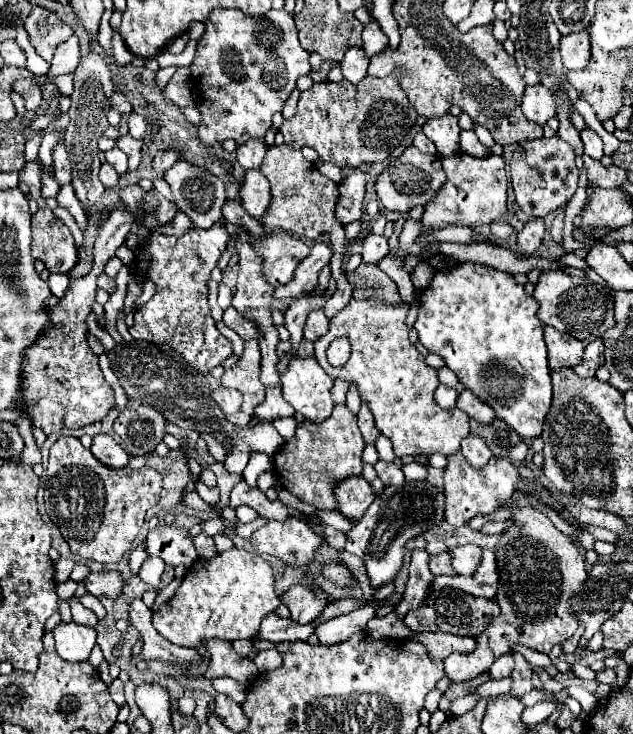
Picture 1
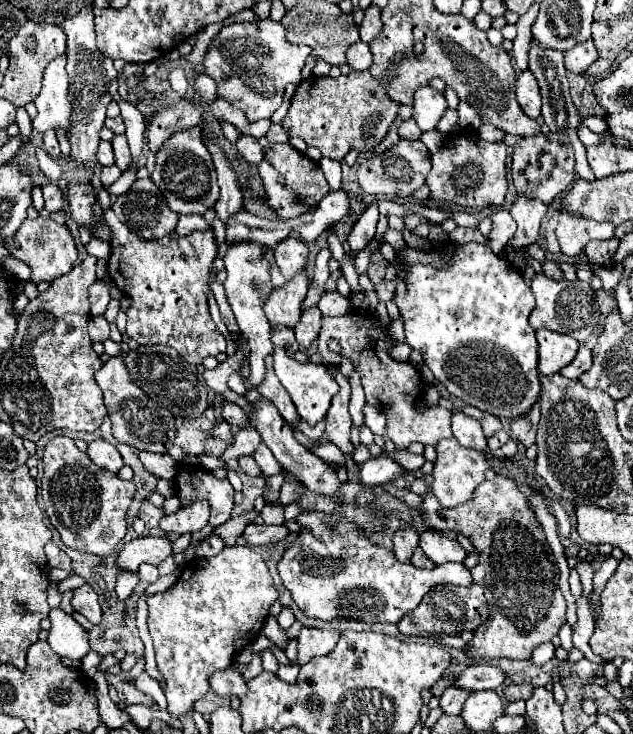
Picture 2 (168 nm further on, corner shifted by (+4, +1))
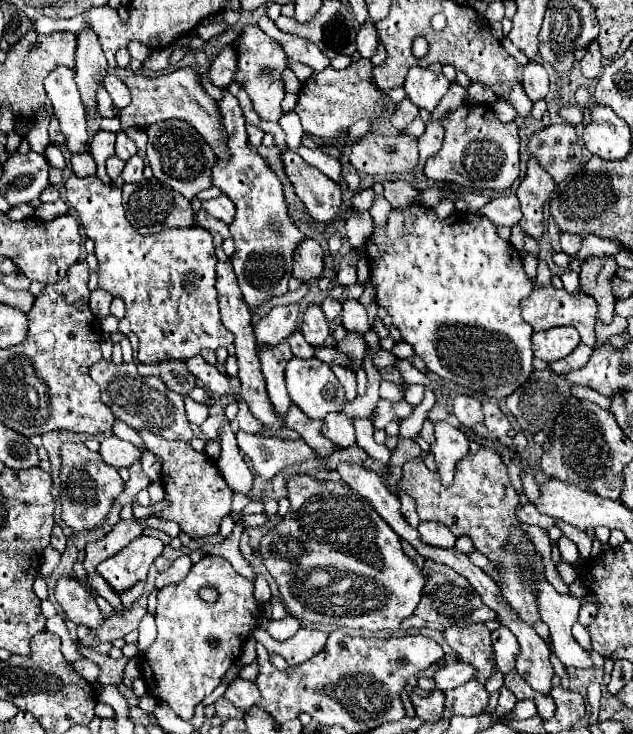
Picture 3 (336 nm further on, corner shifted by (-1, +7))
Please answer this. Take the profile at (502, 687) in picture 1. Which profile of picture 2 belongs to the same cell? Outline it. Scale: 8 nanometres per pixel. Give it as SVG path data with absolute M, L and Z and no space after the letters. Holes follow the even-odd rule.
M449 686L449 688L443 692L443 696L439 698L439 708L441 708L445 714L455 714L455 716L459 716L459 712L461 712L467 696L469 696L469 690L459 690L459 688Z

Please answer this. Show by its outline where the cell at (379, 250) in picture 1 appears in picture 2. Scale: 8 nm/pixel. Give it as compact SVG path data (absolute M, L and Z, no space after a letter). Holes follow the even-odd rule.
M373 202L365 208L365 212L359 216L359 220L353 224L351 232L347 234L347 242L349 242L351 250L359 252L367 246L367 242L375 236L377 220L379 220L379 210L377 210L377 202Z

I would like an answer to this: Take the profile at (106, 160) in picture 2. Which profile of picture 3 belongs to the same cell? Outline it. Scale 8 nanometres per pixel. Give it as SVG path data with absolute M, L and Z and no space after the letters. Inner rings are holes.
M100 130L100 132L92 138L92 142L90 142L90 154L92 154L92 158L96 160L96 166L98 166L98 178L100 178L104 184L111 184L112 182L110 181L110 178L108 178L106 170L104 170L104 164L106 164L108 158L116 154L115 141L116 134Z

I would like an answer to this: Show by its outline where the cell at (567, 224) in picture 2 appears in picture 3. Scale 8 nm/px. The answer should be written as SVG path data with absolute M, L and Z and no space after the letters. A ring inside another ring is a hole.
M560 232L560 244L562 244L562 252L566 252L568 256L576 256L576 252L580 250L580 236Z

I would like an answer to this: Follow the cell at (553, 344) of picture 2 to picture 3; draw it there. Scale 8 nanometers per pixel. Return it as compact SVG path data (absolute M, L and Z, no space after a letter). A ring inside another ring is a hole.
M556 326L552 330L536 332L532 336L534 356L546 362L554 362L568 356L578 344L580 344L578 330L570 326Z

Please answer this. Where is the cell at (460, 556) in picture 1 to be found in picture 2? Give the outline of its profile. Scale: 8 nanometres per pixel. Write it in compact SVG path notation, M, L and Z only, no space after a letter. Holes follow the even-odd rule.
M425 530L419 536L419 546L425 552L429 560L435 564L445 564L445 562L463 562L465 560L465 550L457 540L451 540L447 536L441 536L439 532Z

